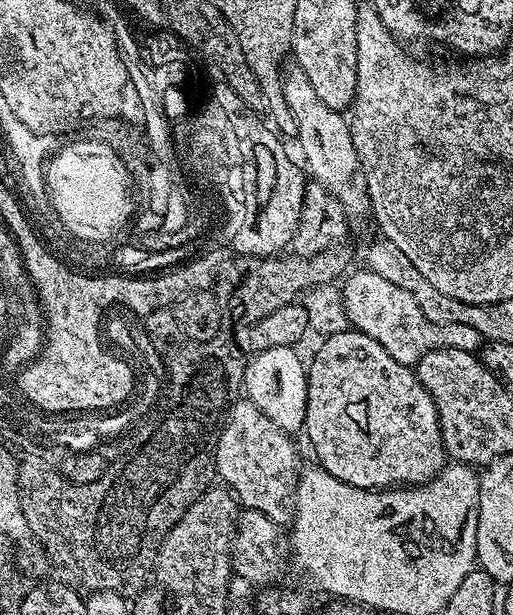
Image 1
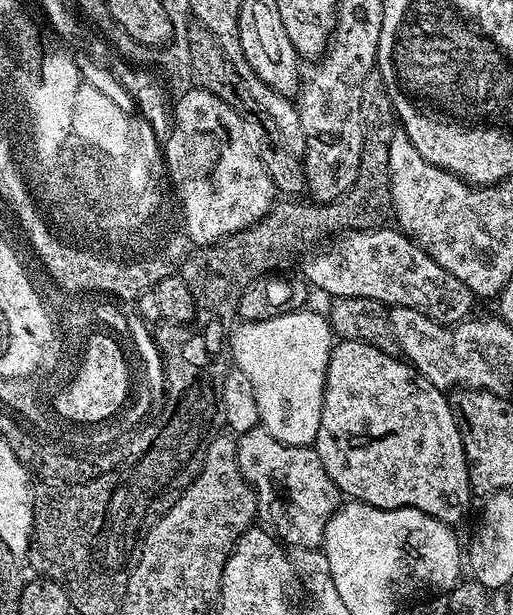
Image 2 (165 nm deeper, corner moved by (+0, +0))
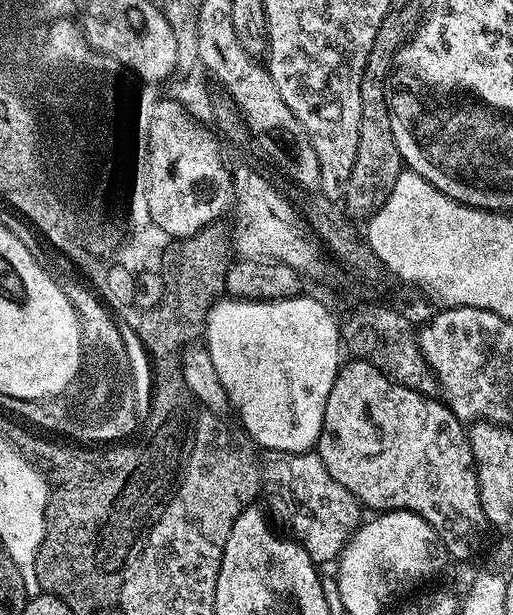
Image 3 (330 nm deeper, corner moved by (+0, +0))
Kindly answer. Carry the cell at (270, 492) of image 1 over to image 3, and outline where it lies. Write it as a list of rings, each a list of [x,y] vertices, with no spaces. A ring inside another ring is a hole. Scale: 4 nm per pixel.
[[[315,451],[280,454],[267,461],[262,472],[262,484],[272,495],[278,511],[292,527],[291,535],[310,554],[318,566],[337,559],[362,523],[362,505],[342,482],[334,482]]]

